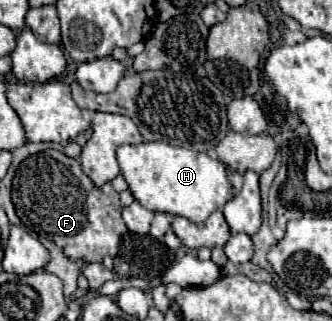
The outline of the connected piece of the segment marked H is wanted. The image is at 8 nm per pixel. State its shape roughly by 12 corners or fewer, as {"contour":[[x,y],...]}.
{"contour":[[145,141],[117,163],[149,211],[203,223],[233,197],[207,153]]}

